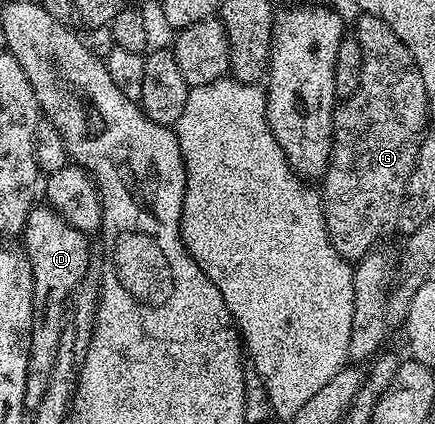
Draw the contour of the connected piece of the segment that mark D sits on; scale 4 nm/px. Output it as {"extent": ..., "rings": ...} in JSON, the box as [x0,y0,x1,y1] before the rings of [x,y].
{"extent":[22,204,90,408],"rings":[[[37,204],[32,207],[22,231],[22,249],[27,254],[34,272],[34,288],[37,295],[42,296],[42,313],[38,318],[36,333],[32,336],[32,355],[26,380],[24,405],[34,408],[46,396],[48,378],[52,375],[56,360],[56,349],[60,347],[62,331],[60,325],[66,322],[66,308],[75,295],[77,286],[86,276],[90,268],[88,262],[89,235],[74,228],[61,214],[57,214],[47,204]]]}

